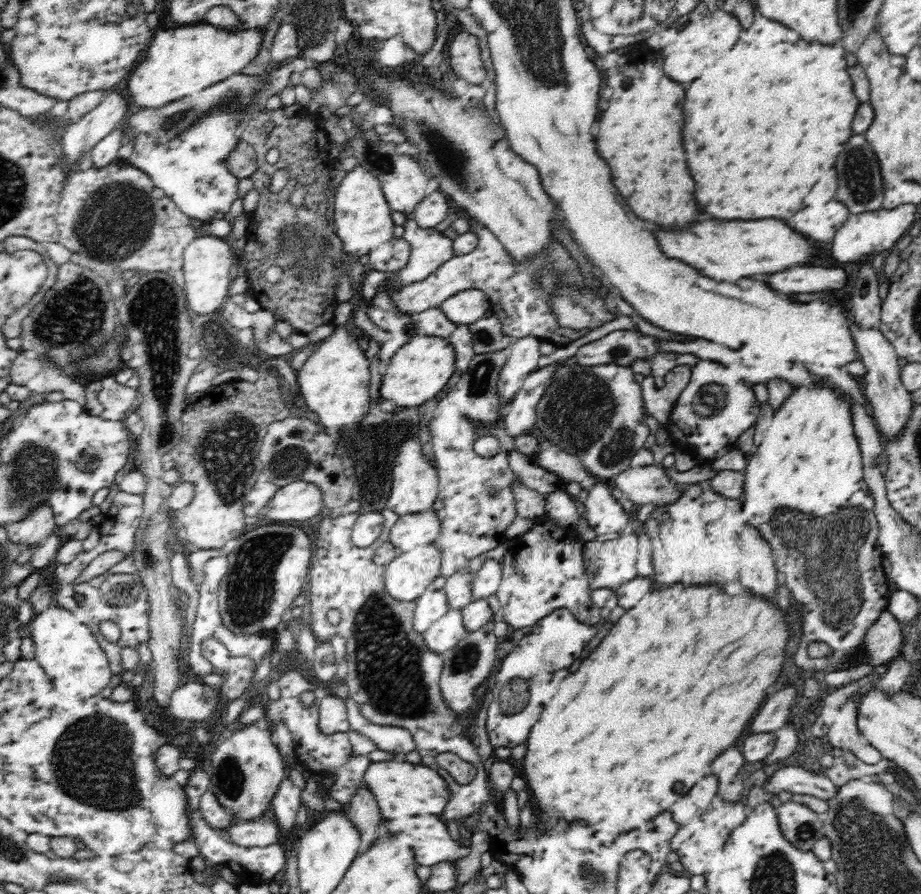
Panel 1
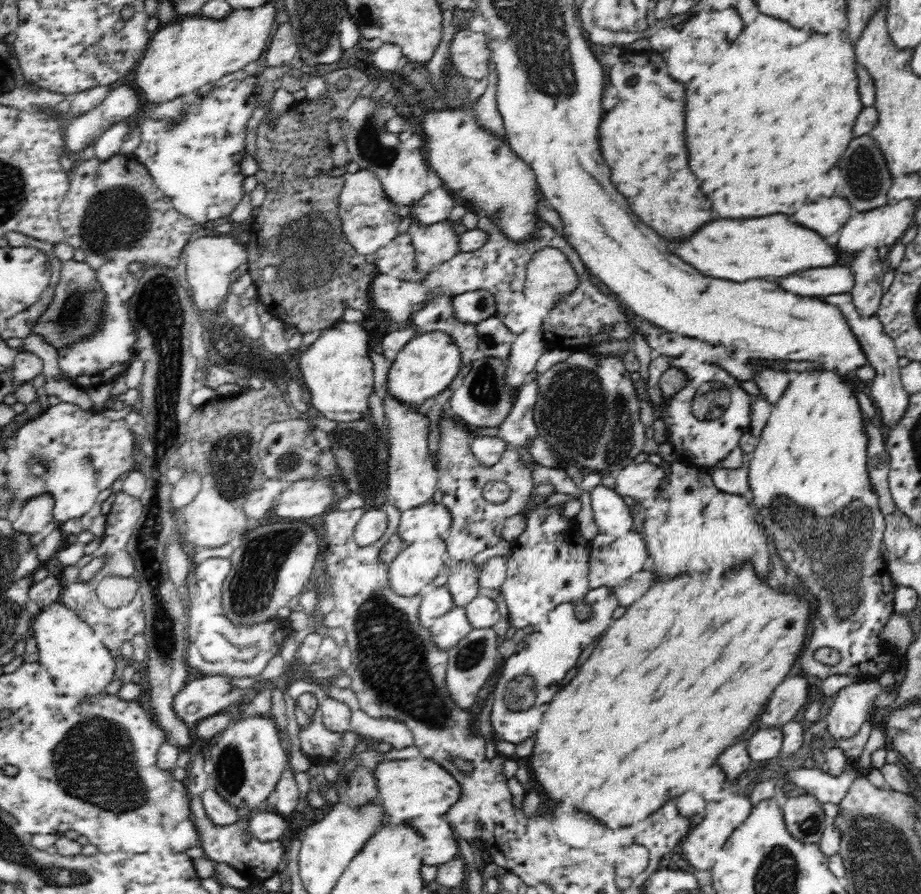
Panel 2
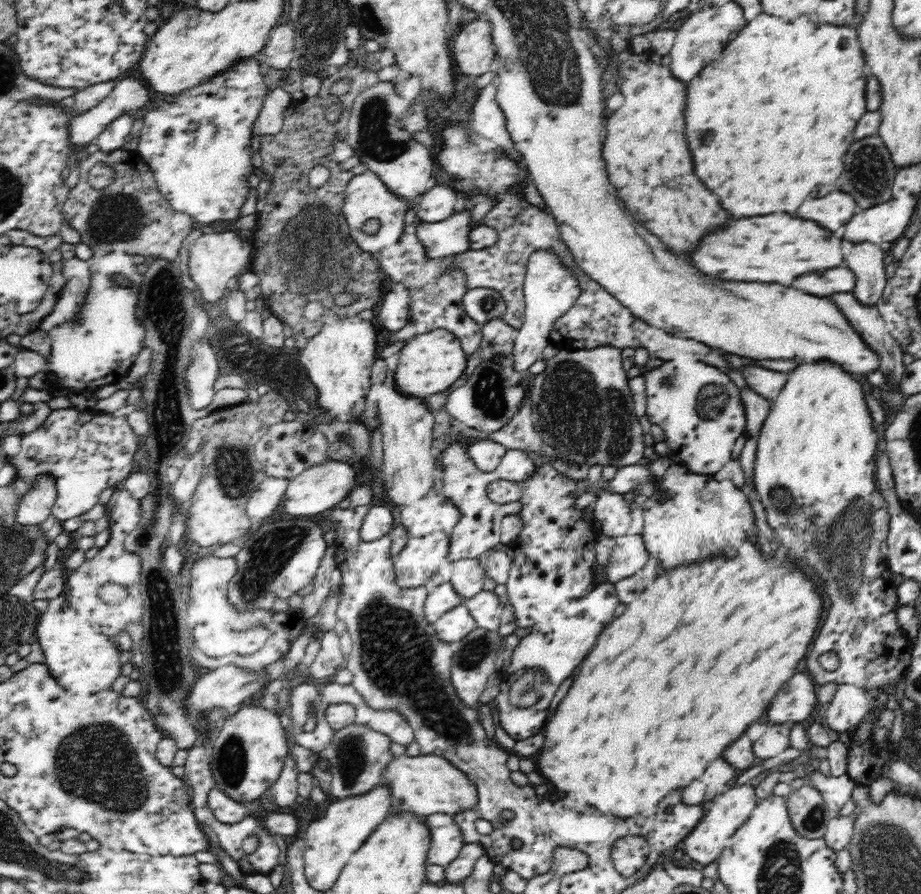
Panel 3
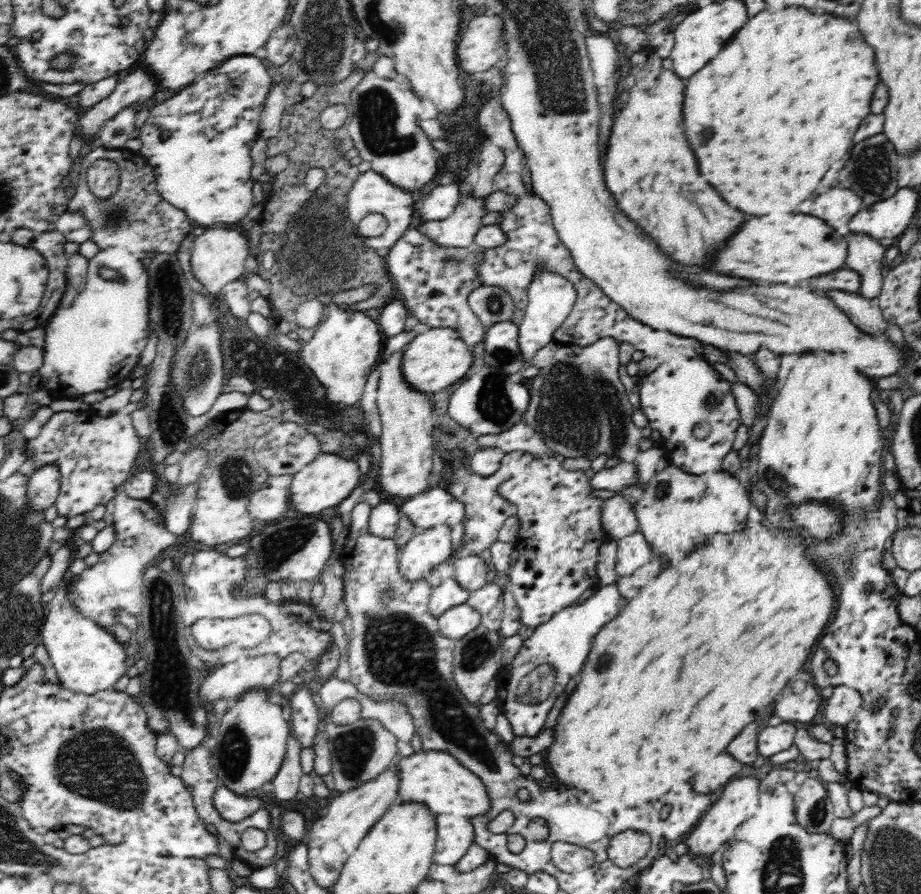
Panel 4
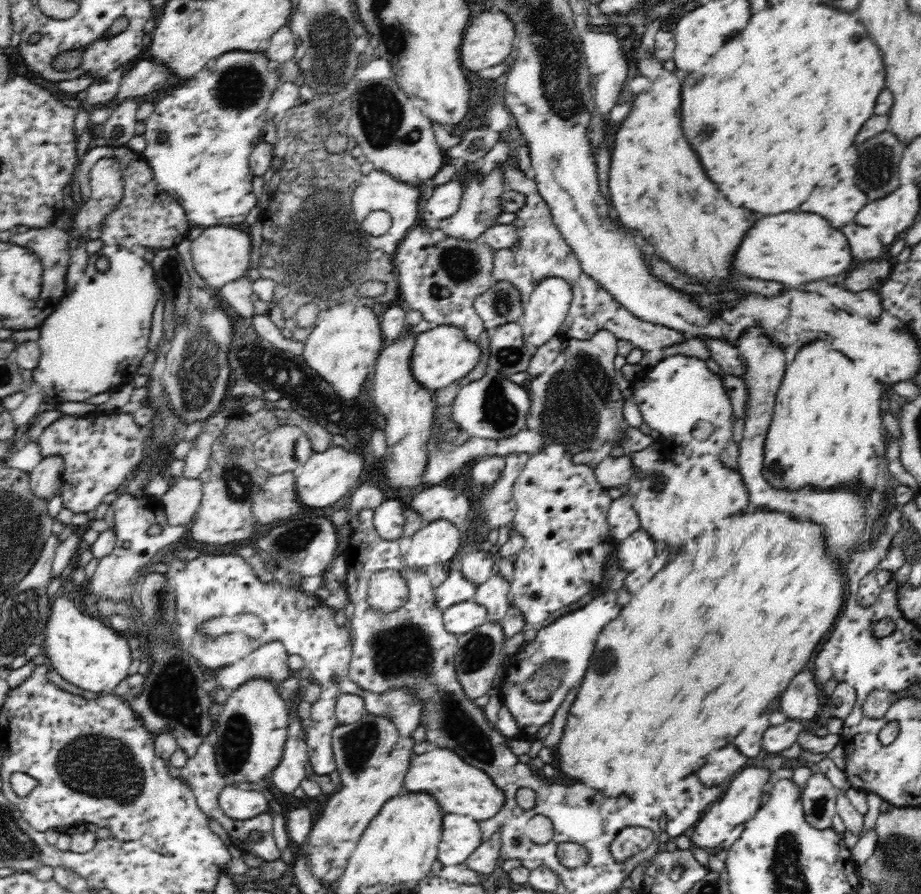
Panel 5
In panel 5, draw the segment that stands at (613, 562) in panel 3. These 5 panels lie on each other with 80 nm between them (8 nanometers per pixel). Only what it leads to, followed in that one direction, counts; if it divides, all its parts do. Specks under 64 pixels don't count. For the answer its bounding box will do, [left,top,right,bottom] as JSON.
[616,528,659,573]

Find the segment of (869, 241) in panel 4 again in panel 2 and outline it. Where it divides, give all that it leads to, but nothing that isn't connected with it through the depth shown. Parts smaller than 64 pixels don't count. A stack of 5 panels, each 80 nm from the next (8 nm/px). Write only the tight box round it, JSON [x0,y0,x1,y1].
[845,247,886,320]

